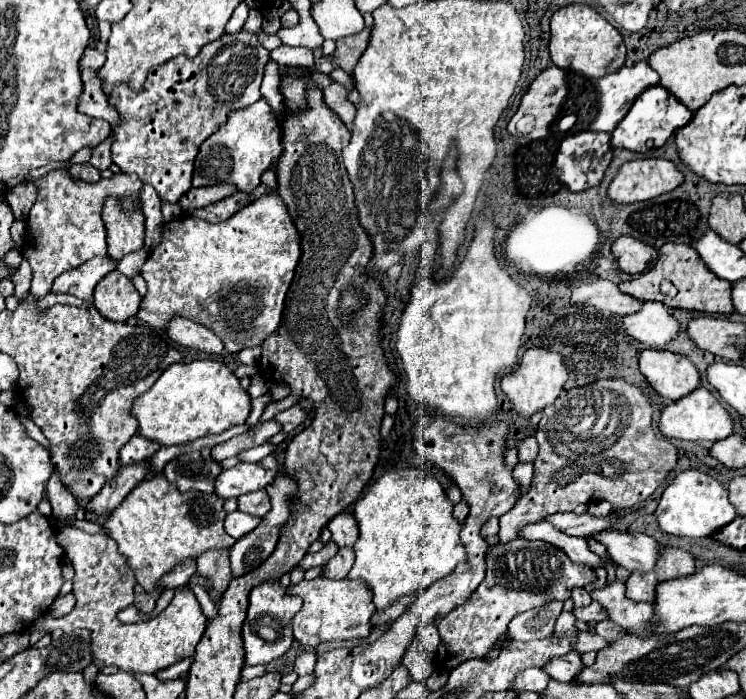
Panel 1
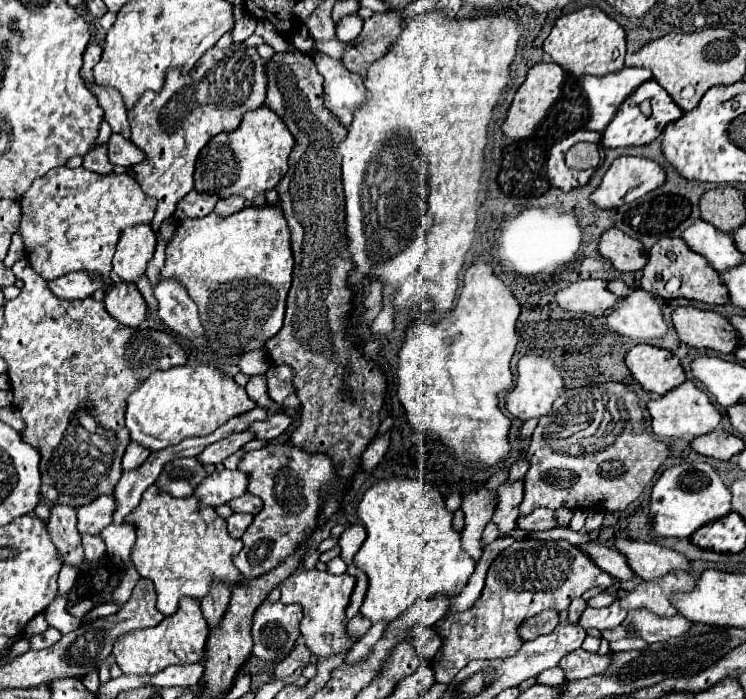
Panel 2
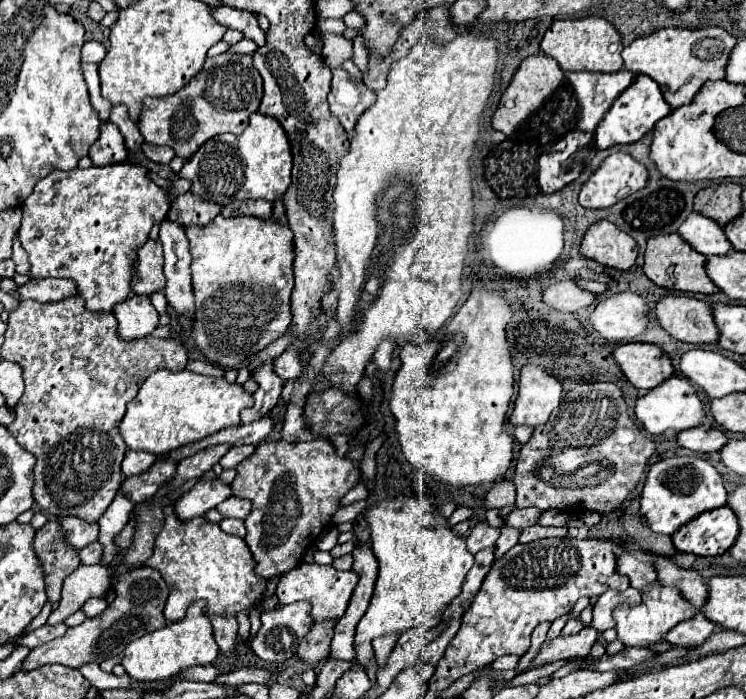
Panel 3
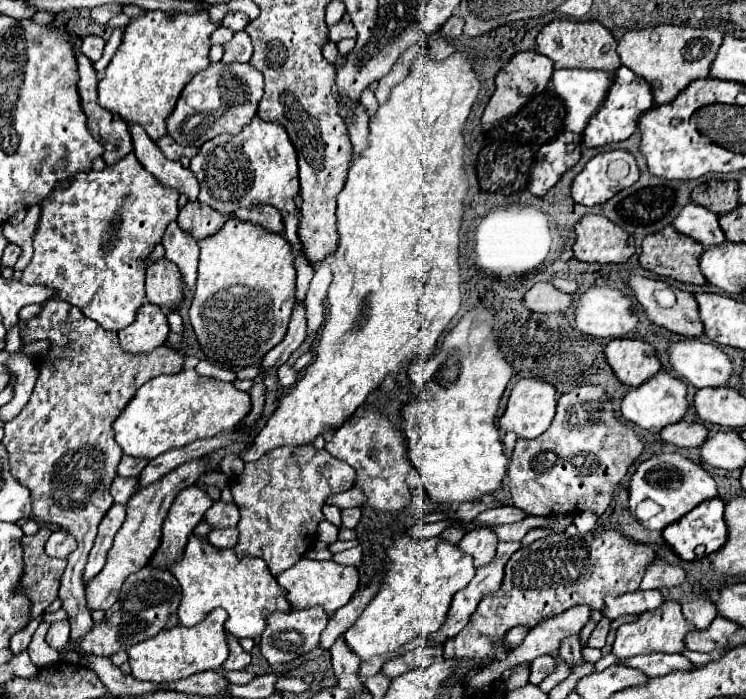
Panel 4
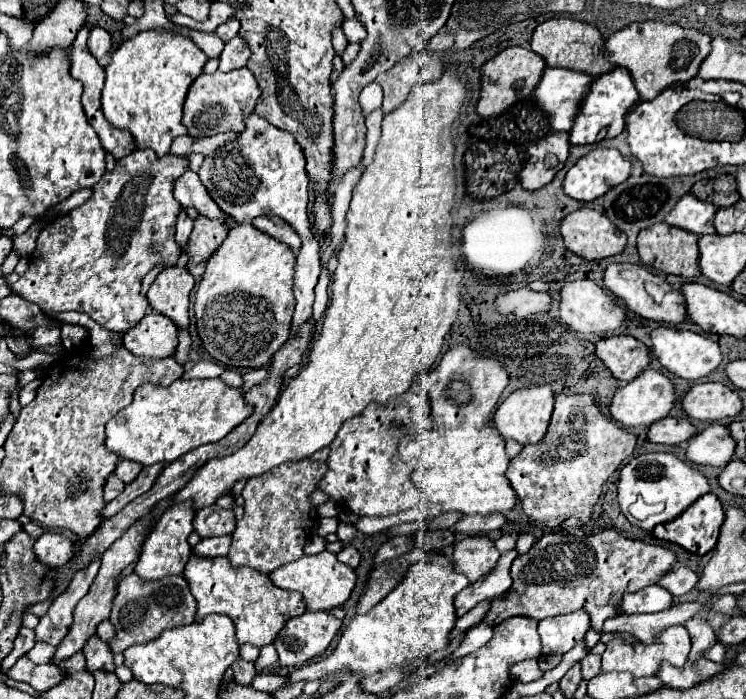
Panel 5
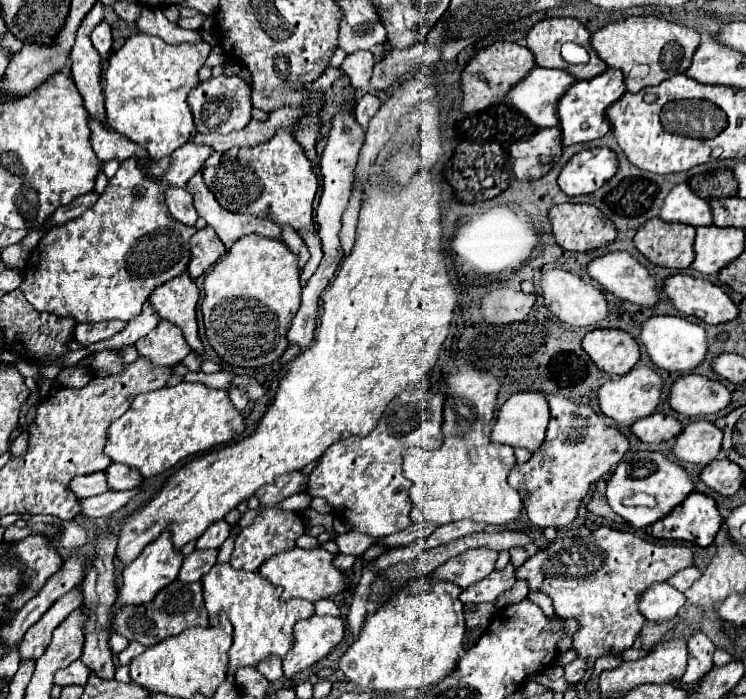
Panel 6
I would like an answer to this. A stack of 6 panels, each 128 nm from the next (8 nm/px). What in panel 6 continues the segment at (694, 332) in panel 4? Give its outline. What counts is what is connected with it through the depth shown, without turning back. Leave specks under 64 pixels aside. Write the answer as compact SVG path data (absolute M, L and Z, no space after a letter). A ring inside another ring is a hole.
M610 252L606 256L596 258L588 266L588 274L620 300L628 300L640 308L654 308L660 300L660 290L654 276L628 252Z

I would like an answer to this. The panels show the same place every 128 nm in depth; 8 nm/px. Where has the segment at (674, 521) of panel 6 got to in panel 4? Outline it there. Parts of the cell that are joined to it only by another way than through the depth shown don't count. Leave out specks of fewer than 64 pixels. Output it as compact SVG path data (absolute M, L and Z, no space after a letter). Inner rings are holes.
M720 498L702 502L692 512L688 512L688 516L670 524L662 534L682 560L700 560L704 556L710 556L712 552L718 552L728 540L728 526L724 522L724 502Z

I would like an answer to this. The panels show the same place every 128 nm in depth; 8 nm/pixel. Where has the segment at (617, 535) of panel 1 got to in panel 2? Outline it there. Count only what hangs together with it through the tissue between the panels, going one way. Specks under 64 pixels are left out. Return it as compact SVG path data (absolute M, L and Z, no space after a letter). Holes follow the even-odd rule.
M616 538L614 546L618 552L624 554L628 566L634 570L636 576L642 580L654 580L656 576L664 576L672 570L686 570L690 572L688 560L656 542L648 540L634 540L634 538Z

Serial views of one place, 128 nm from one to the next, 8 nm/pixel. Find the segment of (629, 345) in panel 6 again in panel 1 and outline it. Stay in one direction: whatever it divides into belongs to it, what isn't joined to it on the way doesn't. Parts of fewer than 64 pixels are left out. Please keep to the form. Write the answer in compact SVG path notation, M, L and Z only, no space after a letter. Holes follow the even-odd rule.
M644 350L640 354L640 372L662 398L674 402L700 386L696 366L676 352Z

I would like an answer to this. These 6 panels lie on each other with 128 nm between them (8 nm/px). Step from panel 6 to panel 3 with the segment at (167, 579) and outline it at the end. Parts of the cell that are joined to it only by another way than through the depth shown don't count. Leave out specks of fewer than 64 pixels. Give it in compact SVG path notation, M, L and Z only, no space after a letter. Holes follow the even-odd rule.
M214 478L214 480L198 480L190 492L186 492L176 504L176 514L182 520L192 520L196 516L206 514L216 508L220 502L232 496L232 486Z

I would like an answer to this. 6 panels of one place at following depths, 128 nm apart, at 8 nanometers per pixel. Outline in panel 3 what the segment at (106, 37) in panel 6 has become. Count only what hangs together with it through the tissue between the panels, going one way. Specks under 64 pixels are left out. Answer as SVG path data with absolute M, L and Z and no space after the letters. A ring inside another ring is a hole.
M92 40L92 42L86 42L84 48L82 48L82 62L92 62L92 64L98 64L102 62L102 58L106 56L106 48L104 44Z

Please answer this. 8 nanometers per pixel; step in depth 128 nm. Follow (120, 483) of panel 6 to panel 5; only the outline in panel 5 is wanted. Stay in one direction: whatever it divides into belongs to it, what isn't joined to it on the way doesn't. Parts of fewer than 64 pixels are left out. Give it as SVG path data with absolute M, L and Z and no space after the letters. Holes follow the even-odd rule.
M120 460L120 462L118 462L118 468L114 470L114 474L116 474L124 484L128 484L128 482L132 482L132 480L140 474L140 470L142 470L140 464L130 462L130 460Z

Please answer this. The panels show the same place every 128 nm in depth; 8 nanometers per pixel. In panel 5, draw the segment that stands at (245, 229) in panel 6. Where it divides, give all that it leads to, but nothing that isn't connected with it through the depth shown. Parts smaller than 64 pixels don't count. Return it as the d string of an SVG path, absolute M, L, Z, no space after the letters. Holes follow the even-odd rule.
M186 170L184 176L180 176L180 180L176 180L174 184L174 196L176 200L188 208L196 208L198 214L202 216L212 216L212 218L226 218L226 222L232 222L224 212L220 212L220 208L212 202L212 198L208 196L204 184L200 182L200 176L192 170Z

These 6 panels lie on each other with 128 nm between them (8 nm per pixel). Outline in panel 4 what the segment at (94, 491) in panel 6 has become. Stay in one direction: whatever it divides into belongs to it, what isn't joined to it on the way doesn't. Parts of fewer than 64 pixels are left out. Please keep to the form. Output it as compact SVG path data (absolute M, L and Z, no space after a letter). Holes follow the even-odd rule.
M116 476L114 484L110 488L112 498L118 504L126 504L138 490L140 490L140 480L138 478L122 478L122 476Z

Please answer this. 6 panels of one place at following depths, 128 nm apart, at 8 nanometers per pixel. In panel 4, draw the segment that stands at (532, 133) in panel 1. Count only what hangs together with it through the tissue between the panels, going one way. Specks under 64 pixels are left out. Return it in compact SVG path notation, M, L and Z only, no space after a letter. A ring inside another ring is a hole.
M518 52L508 64L504 70L498 72L496 76L496 92L492 94L486 110L484 110L484 116L482 116L482 122L498 122L498 120L504 120L508 116L514 116L516 112L520 112L522 106L526 106L534 96L542 94L552 78L552 72L554 72L554 64L550 58L538 54L538 52Z

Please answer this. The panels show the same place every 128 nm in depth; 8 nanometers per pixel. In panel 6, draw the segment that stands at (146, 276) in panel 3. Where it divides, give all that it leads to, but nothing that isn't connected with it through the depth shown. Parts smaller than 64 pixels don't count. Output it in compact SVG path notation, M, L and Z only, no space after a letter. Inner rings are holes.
M184 274L176 276L176 280L168 284L160 284L156 292L152 292L150 302L160 318L174 322L186 336L188 346L202 354L202 342L198 338L198 324L196 324L196 302L198 302L198 288L194 280Z

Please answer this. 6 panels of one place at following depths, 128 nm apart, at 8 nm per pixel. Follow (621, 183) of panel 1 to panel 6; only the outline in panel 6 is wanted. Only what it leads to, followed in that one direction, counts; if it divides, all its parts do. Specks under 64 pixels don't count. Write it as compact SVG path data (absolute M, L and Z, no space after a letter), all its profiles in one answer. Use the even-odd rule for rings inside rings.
M610 148L582 150L564 166L558 176L558 186L568 196L592 194L618 172L616 152Z

